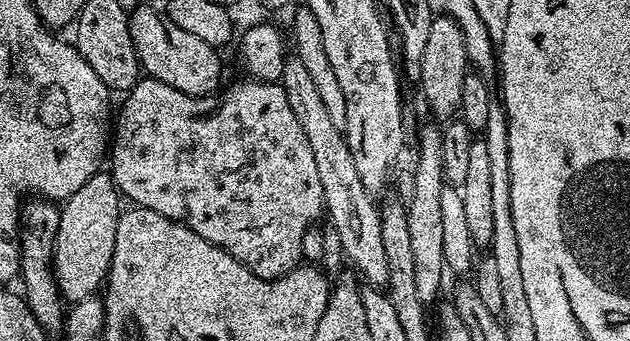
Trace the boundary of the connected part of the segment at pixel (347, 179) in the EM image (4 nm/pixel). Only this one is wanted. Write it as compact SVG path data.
M297 57L288 58L280 77L280 84L286 91L289 107L314 152L317 175L320 176L324 199L324 208L329 222L335 225L341 239L344 258L355 265L354 270L364 279L368 286L384 288L389 277L385 247L382 246L379 208L374 196L362 186L361 177L354 166L353 155L349 152L344 132L335 127L321 95L313 84L303 61Z

